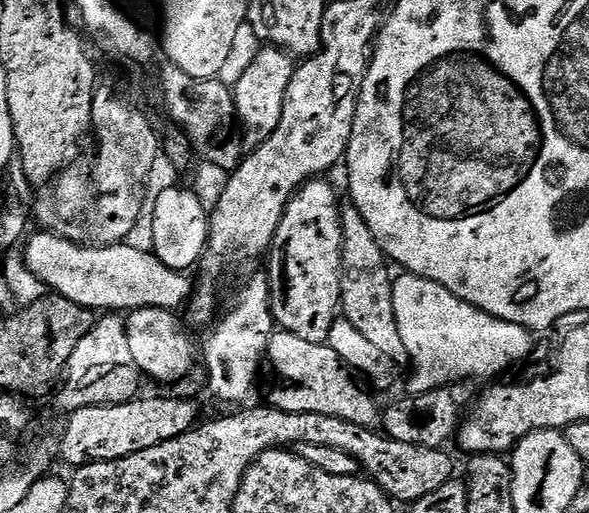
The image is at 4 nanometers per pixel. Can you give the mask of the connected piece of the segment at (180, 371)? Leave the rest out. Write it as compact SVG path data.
M144 307L143 309L129 310L125 318L126 330L128 331L128 347L132 351L132 359L136 359L139 374L151 377L154 381L163 381L170 385L173 381L182 381L194 369L194 341L182 330L178 322L179 314L169 309L160 307Z

